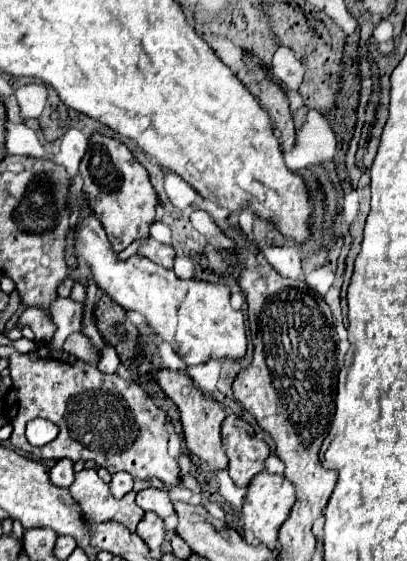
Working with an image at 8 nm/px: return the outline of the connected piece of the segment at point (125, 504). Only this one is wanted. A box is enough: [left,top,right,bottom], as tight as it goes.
[70,470,144,532]

